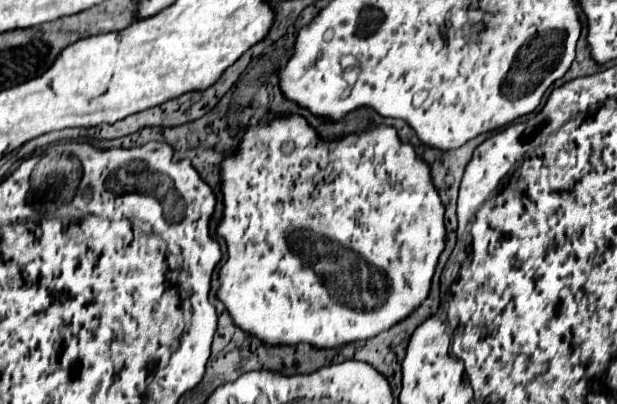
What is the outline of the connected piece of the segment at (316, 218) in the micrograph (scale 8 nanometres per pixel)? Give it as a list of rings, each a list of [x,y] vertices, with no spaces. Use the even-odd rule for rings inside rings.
[[[302,116],[272,118],[264,128],[248,128],[244,144],[234,156],[226,156],[222,164],[222,194],[224,194],[224,220],[218,224],[218,234],[228,244],[228,260],[220,270],[220,290],[218,298],[226,304],[234,324],[244,332],[258,336],[266,344],[298,344],[308,342],[316,348],[330,348],[348,344],[354,340],[372,338],[396,322],[404,320],[412,310],[416,310],[430,292],[430,280],[436,270],[440,252],[444,250],[444,204],[430,180],[430,168],[422,162],[410,144],[402,144],[392,126],[378,126],[362,136],[350,136],[342,142],[322,146],[321,138],[306,124]],[[356,280],[356,288],[350,284]]]

